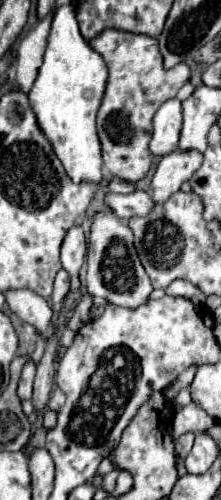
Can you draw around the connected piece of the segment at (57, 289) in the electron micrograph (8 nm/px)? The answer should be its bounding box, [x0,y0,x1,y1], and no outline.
[52,270,70,308]

